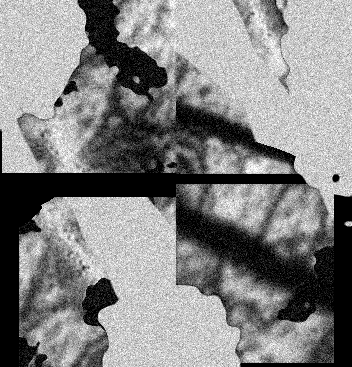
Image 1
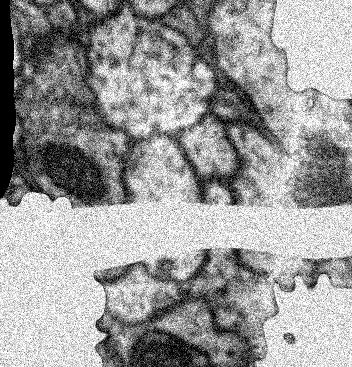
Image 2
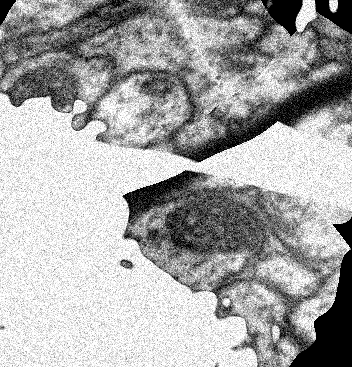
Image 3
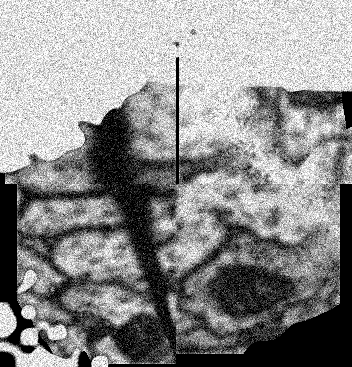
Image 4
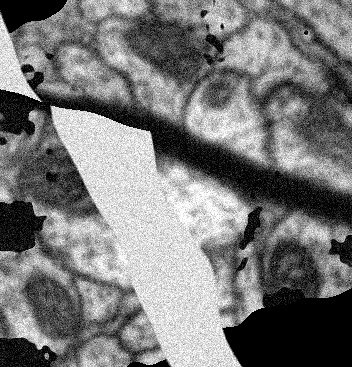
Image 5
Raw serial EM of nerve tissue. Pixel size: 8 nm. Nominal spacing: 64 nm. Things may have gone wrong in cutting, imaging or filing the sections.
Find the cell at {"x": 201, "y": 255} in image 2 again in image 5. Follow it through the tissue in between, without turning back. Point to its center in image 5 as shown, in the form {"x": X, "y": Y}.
{"x": 218, "y": 124}

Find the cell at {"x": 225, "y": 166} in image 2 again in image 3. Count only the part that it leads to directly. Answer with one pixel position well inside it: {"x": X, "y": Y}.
{"x": 202, "y": 133}

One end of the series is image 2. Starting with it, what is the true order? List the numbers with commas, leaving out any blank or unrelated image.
2, 1, 4, 3, 5

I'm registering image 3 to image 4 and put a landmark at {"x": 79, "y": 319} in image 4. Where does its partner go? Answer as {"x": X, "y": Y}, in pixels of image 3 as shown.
{"x": 248, "y": 12}

